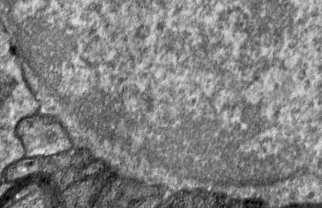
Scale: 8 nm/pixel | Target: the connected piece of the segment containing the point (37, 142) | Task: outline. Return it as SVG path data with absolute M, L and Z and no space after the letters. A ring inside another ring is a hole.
M39 114L23 118L16 127L16 134L24 146L25 157L50 158L73 148L62 125Z

